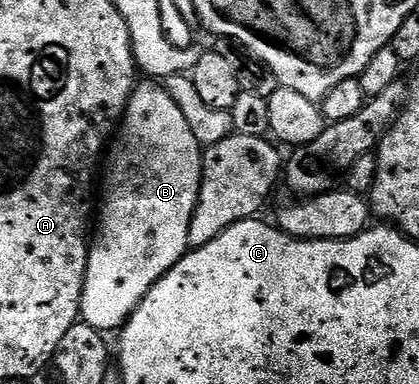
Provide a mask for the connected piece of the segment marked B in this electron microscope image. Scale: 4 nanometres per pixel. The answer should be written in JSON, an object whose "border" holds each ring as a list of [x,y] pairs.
{"border":[[[138,83],[121,117],[115,139],[108,145],[107,159],[103,164],[105,181],[99,184],[101,221],[95,224],[97,237],[91,240],[81,291],[80,319],[84,323],[97,328],[102,334],[109,334],[112,328],[120,329],[151,290],[151,286],[159,283],[190,251],[187,230],[191,226],[201,189],[202,159],[203,146],[195,134],[191,134],[191,126],[187,126],[183,110],[175,106],[175,98],[171,98],[164,83]]]}

